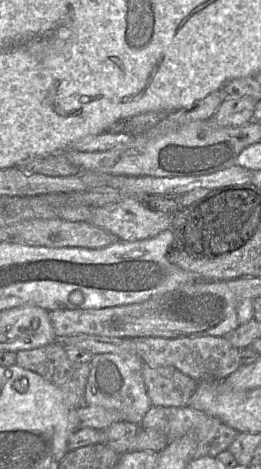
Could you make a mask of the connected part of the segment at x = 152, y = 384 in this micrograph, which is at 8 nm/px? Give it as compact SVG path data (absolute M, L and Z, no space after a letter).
M144 364L143 380L153 406L184 407L196 391L198 382L172 366Z

